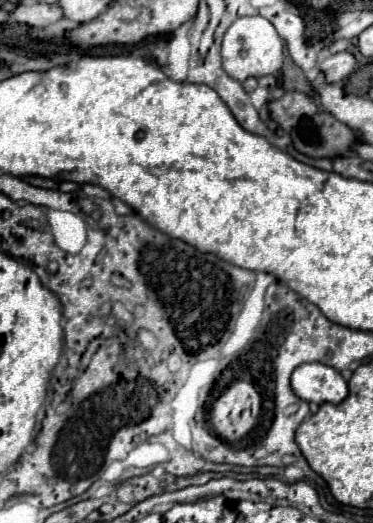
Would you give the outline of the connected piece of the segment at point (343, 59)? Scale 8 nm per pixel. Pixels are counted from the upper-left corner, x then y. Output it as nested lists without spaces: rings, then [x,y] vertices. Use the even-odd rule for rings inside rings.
[[[348,51],[330,55],[328,59],[324,59],[320,63],[320,71],[324,71],[328,83],[340,83],[340,81],[344,81],[354,69],[356,69],[356,59]]]

